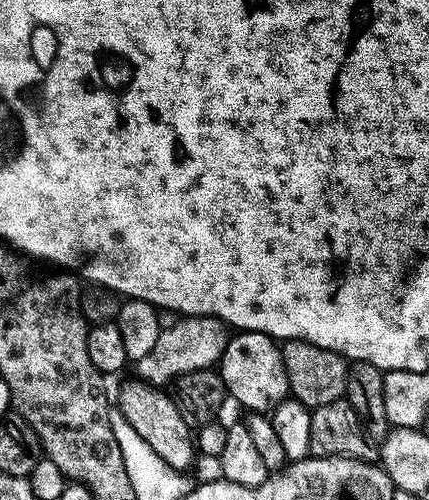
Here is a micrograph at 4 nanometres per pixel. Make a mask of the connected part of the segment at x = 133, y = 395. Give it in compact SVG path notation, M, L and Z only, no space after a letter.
M141 380L126 382L118 390L116 408L136 428L136 432L161 458L176 470L183 471L193 458L196 458L196 442L192 437L192 427L180 420L180 412L176 412L176 404L170 399L165 389L152 386Z

